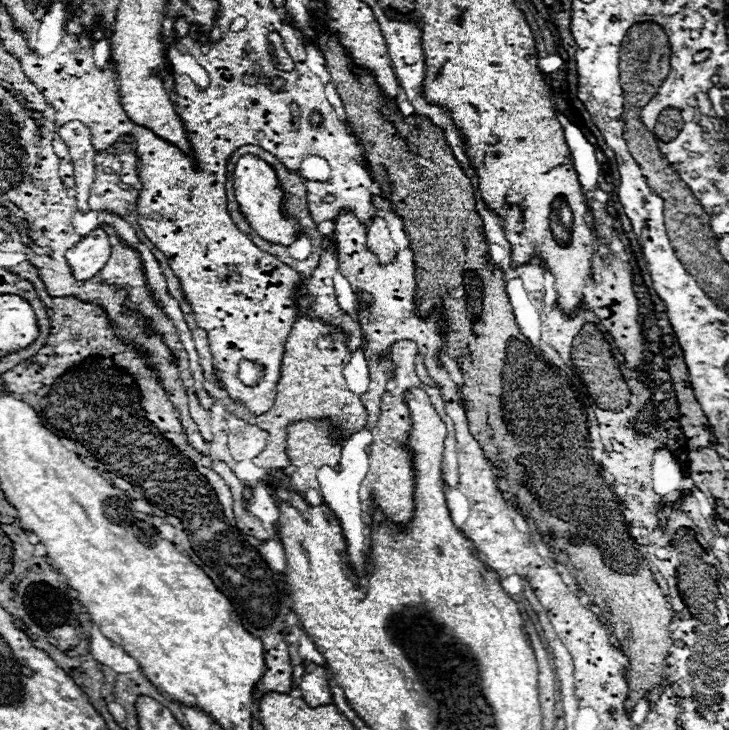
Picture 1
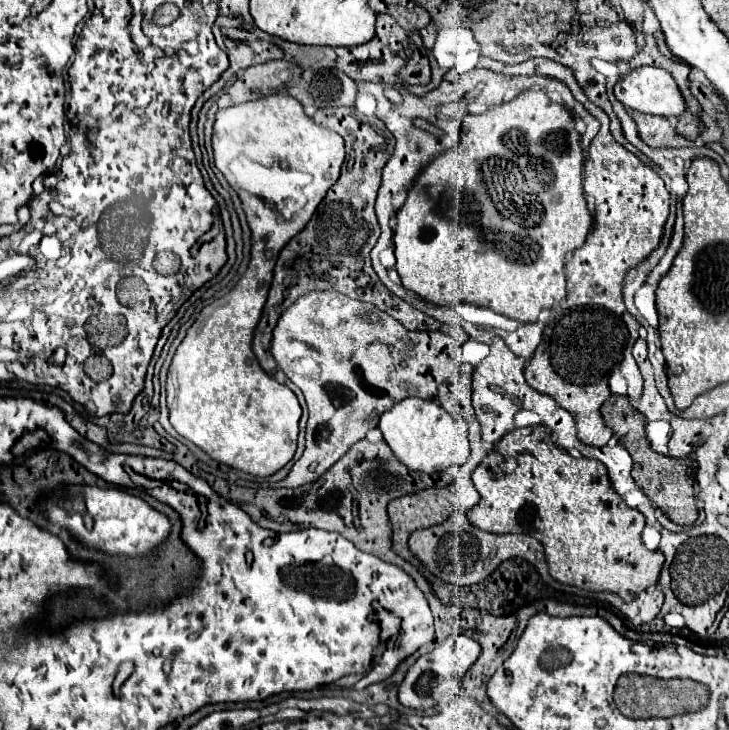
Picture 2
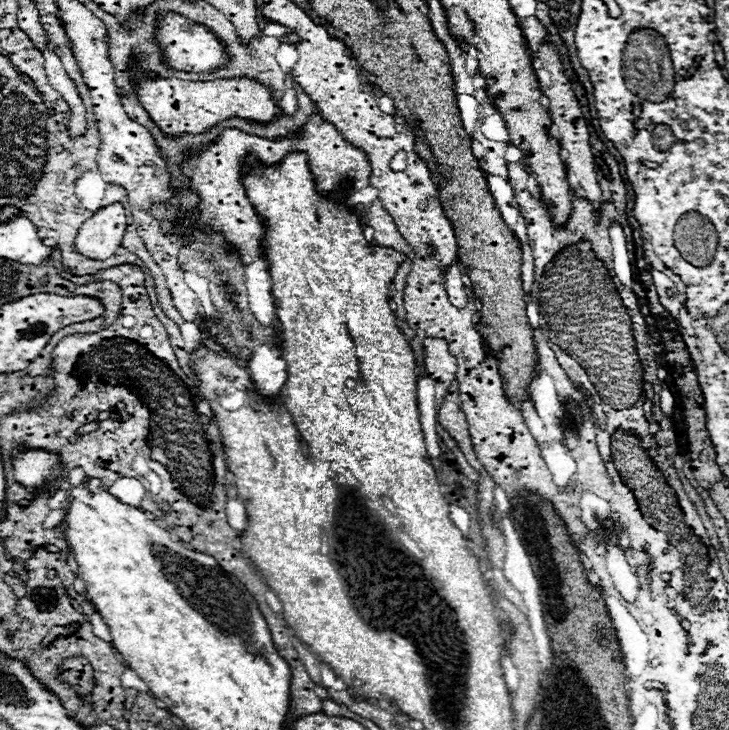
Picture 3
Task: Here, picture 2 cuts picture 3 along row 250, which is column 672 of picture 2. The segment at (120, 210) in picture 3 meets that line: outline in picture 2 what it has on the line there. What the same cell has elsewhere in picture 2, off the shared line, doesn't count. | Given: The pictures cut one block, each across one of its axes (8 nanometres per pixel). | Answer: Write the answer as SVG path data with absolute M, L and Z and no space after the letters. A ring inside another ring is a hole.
M654 66L634 68L622 74L614 86L614 96L626 108L656 116L680 116L686 108L672 76Z

